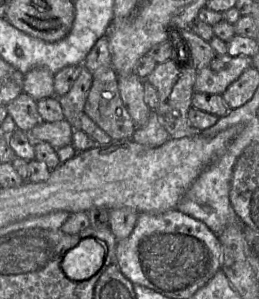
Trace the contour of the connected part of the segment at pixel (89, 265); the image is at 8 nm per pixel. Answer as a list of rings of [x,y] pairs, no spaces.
[[[85,238],[67,252],[61,269],[73,281],[87,280],[103,267],[105,257],[105,248],[99,241]]]

